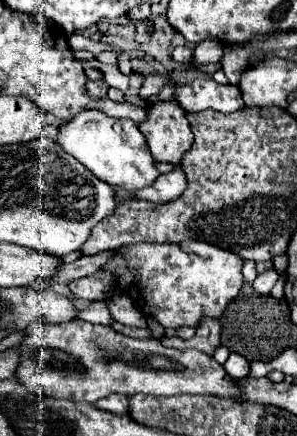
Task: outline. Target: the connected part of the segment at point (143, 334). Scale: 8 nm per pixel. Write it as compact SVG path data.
M114 321L110 326L115 331L120 332L124 335L127 335L129 337L135 337L135 338L139 338L139 339L152 338L151 331L149 328L140 329L140 328L128 327L128 326L124 326L116 321Z

